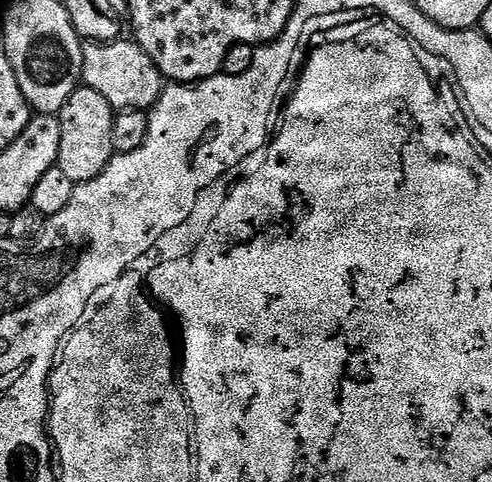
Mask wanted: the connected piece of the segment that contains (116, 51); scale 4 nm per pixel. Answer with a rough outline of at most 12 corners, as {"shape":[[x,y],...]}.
{"shape":[[134,40],[88,42],[79,77],[116,112],[151,111],[166,79]]}

